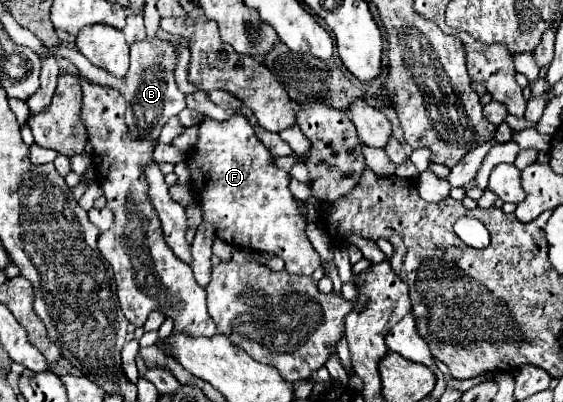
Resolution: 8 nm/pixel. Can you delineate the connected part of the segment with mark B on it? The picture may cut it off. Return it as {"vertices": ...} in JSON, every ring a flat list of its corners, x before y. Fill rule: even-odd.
{"vertices":[[144,38,140,42,132,42,130,44,130,68,124,78,110,76,106,70,100,70,98,66,90,64,88,58,84,58,76,50,60,48,60,56,70,58,70,62,76,64,76,68,80,70,82,78,88,78,90,82,98,82,102,86,112,86,126,98,126,102,128,102,126,126,136,140,158,140,162,126,172,116,178,116,186,108,186,94,180,92,180,88,176,86,176,80,174,80,178,50,166,38,156,38,156,40]]}

